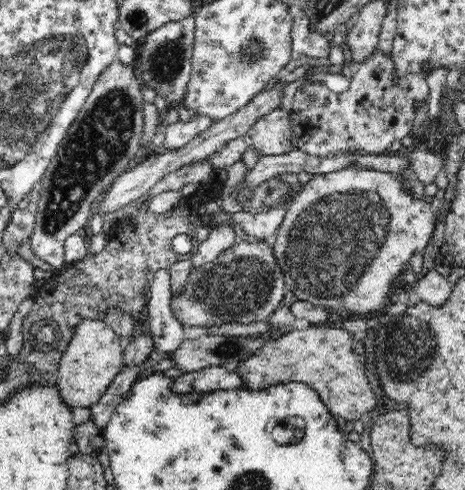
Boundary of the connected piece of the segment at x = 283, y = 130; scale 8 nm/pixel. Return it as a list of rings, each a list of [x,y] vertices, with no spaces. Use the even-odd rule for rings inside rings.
[[[276,108],[270,115],[258,120],[243,137],[248,147],[257,148],[262,156],[277,159],[279,155],[294,149],[291,143],[292,129],[290,114]]]

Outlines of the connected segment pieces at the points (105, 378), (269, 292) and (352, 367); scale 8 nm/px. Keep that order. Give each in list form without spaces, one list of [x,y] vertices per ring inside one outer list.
[[[81,319],[59,360],[56,387],[62,400],[74,408],[94,406],[123,366],[123,346],[121,336],[105,320]]]
[[[263,240],[232,244],[210,265],[193,267],[184,292],[171,296],[174,317],[184,326],[210,328],[222,324],[252,324],[266,321],[282,306],[287,291],[284,275],[273,255],[272,245]]]
[[[312,324],[307,329],[293,330],[268,340],[256,354],[242,360],[234,371],[240,373],[246,389],[263,389],[287,382],[310,385],[333,415],[356,421],[364,412],[378,406],[378,398],[366,377],[364,356],[364,346],[358,344],[348,330]]]

